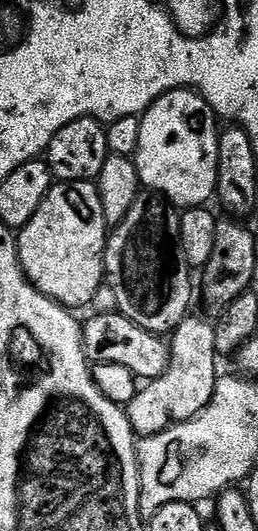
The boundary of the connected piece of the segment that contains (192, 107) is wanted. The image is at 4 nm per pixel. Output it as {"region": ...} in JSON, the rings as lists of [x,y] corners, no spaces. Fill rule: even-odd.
{"region":[[[183,88],[161,94],[140,118],[140,140],[132,156],[139,183],[147,191],[162,195],[175,207],[205,207],[218,188],[219,133],[219,119],[193,90]]]}

